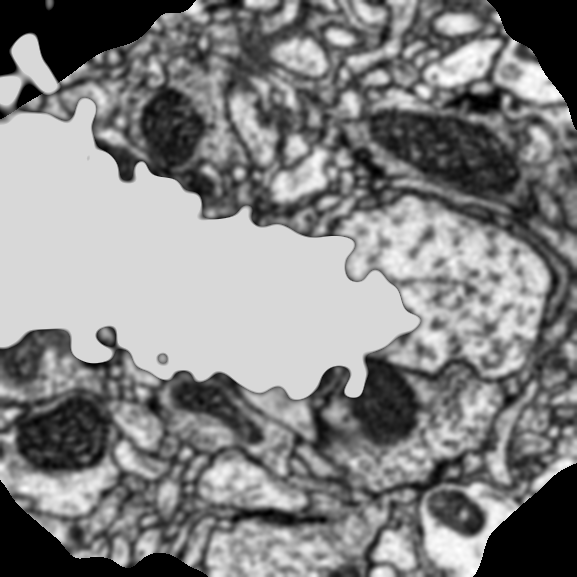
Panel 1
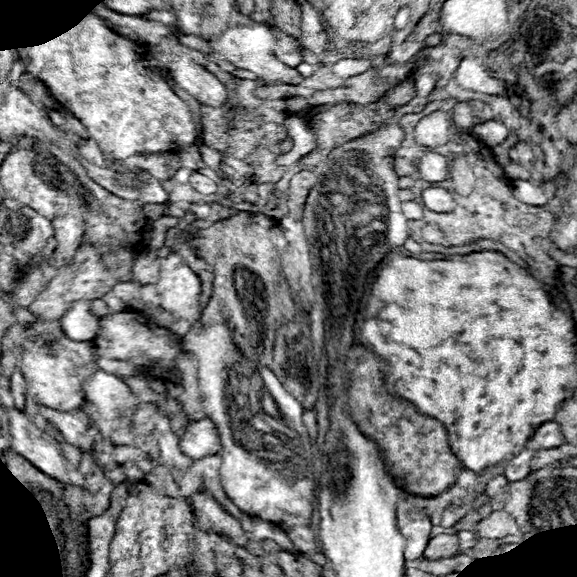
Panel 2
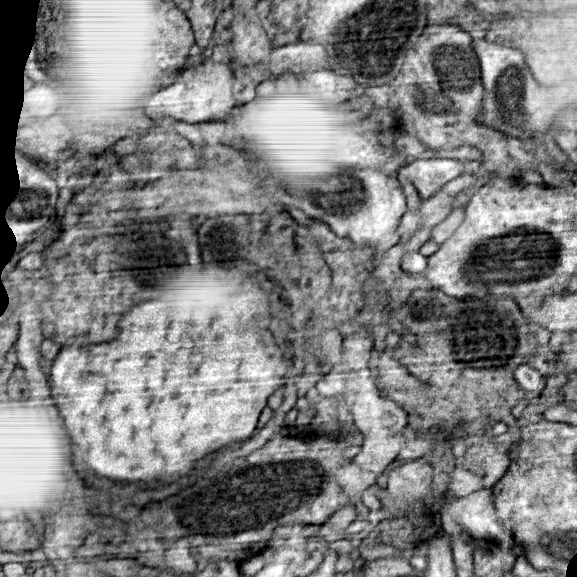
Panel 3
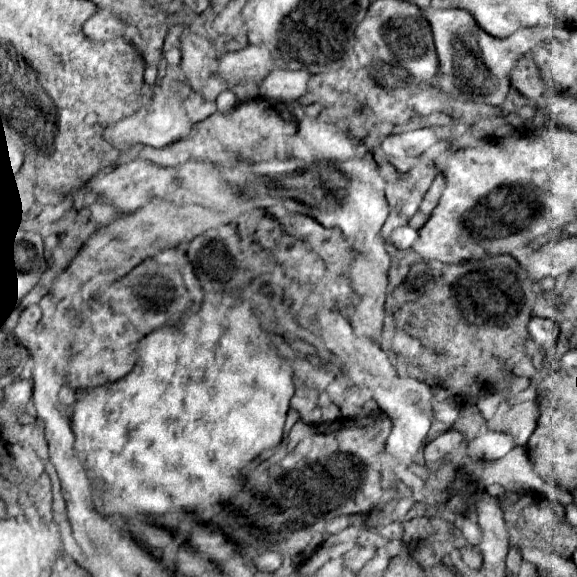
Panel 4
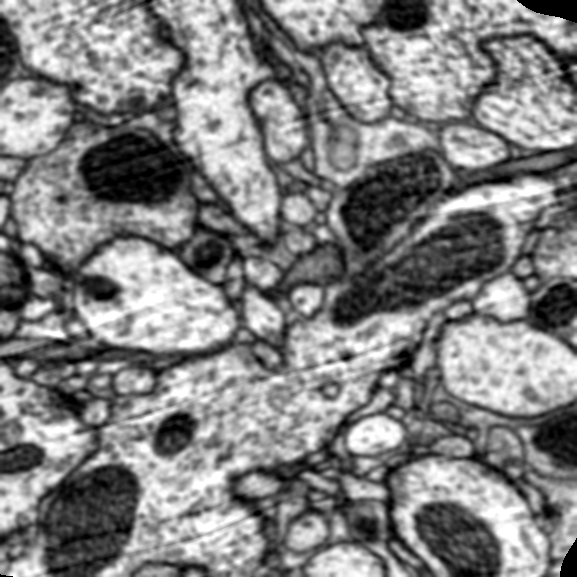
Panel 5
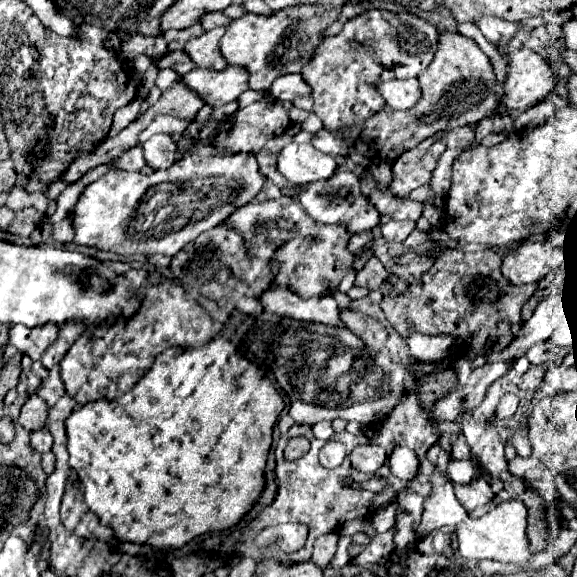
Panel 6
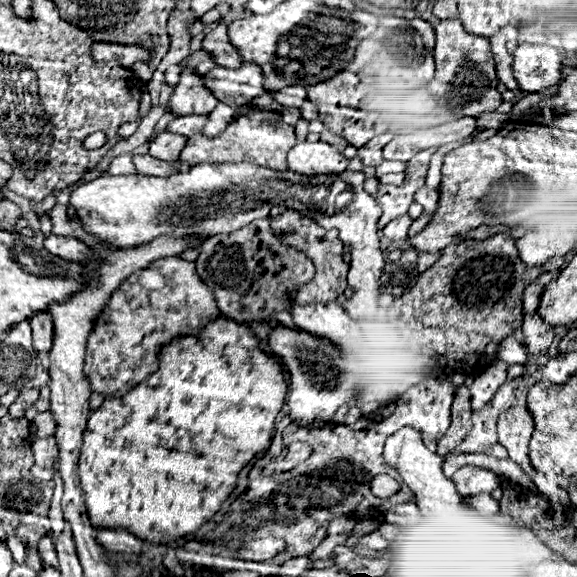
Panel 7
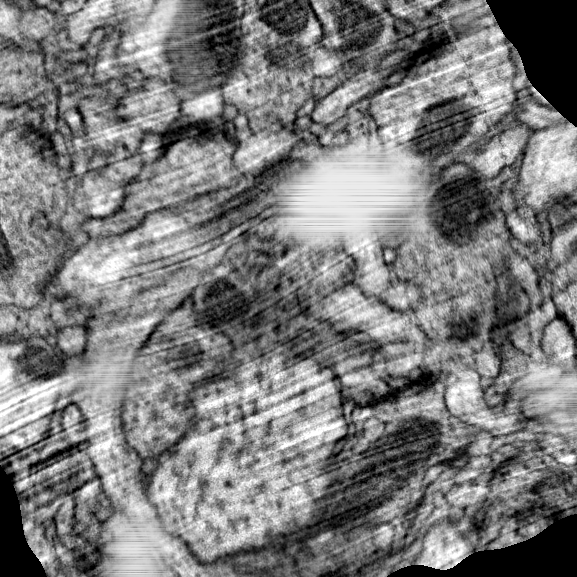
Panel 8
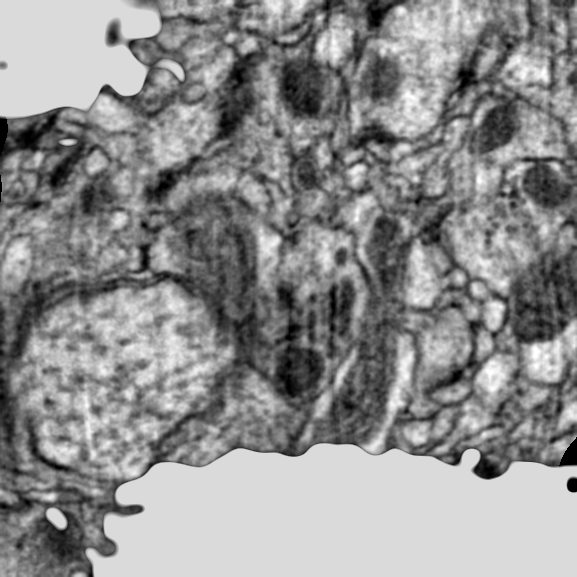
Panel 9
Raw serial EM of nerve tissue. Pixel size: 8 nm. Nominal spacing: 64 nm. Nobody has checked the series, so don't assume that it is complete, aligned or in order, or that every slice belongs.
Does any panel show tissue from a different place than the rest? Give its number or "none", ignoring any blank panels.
5

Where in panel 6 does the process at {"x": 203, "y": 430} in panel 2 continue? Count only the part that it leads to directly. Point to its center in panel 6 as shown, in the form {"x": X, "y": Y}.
{"x": 160, "y": 152}

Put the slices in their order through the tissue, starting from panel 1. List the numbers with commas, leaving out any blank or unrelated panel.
1, 3, 4, 8, 7, 9, 6, 2

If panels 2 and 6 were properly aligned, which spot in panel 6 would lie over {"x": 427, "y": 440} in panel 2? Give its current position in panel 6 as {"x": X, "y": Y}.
{"x": 109, "y": 380}

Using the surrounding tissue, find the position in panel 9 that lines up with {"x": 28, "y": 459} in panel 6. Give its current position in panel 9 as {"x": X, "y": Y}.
{"x": 91, "y": 526}

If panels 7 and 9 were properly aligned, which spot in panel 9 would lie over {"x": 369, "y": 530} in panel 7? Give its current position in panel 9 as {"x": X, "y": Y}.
{"x": 47, "y": 169}

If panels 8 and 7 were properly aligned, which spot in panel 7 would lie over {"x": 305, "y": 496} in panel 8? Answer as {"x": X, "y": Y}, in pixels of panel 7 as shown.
{"x": 197, "y": 501}

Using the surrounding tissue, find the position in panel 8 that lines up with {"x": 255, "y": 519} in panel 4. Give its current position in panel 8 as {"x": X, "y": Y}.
{"x": 354, "y": 503}

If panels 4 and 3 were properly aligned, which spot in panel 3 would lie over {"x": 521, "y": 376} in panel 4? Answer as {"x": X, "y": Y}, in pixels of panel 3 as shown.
{"x": 499, "y": 421}

